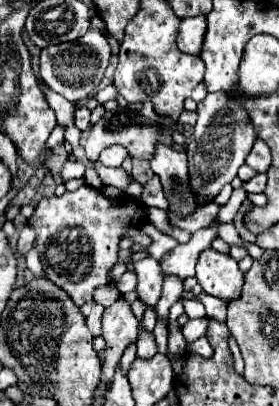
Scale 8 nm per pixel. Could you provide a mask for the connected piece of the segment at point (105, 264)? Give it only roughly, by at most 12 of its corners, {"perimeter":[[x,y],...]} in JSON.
{"perimeter":[[82,185],[28,219],[46,275],[80,307],[146,221]]}

